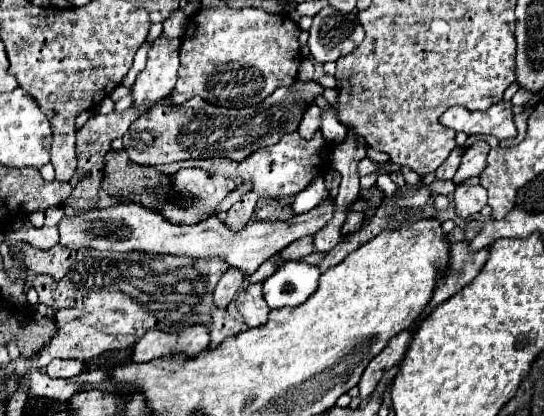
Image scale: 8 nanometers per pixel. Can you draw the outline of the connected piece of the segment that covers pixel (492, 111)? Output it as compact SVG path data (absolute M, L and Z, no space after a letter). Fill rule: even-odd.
M501 100L499 104L491 106L485 112L471 112L463 106L453 106L439 118L439 122L447 128L457 130L457 132L491 134L497 140L517 136L517 128L513 124L513 110L511 110L509 100Z

